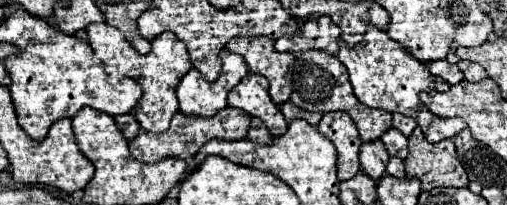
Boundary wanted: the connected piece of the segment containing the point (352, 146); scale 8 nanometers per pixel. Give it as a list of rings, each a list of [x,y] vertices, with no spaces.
[[[329,111],[323,115],[317,129],[327,139],[331,139],[331,143],[337,149],[337,177],[351,179],[353,175],[357,175],[359,171],[357,155],[359,155],[361,139],[353,119],[349,119],[349,115],[345,115],[343,111]]]

